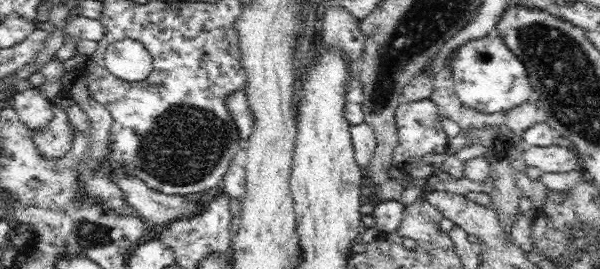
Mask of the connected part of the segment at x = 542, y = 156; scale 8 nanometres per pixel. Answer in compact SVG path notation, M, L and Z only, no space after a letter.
M534 146L526 148L521 158L528 167L536 167L542 173L567 173L581 170L577 154L572 146Z

